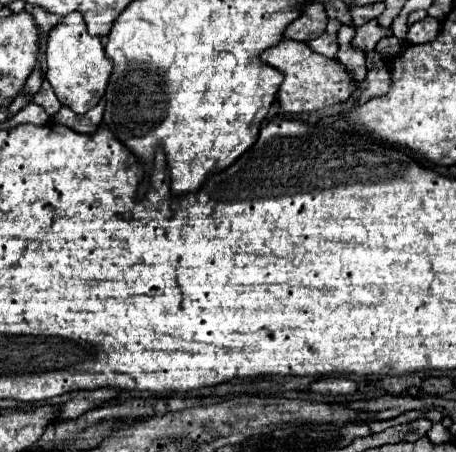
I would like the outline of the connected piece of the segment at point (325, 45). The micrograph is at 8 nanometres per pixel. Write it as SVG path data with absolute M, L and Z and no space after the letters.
M323 33L321 37L317 37L317 39L313 39L313 41L309 41L309 47L313 49L313 51L317 51L317 53L321 53L321 55L325 55L325 57L335 57L335 53L337 53L337 35L333 33Z

